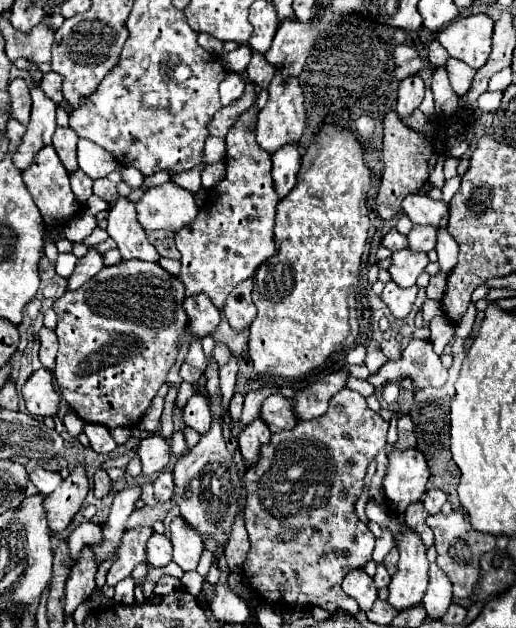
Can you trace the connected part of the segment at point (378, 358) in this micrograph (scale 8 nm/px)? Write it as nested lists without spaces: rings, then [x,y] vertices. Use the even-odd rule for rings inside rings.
[[[371,340],[371,342],[369,342],[369,346],[367,346],[367,358],[365,358],[365,366],[369,368],[369,372],[379,370],[379,366],[383,366],[387,360],[389,360],[389,358],[381,352],[379,342]]]

